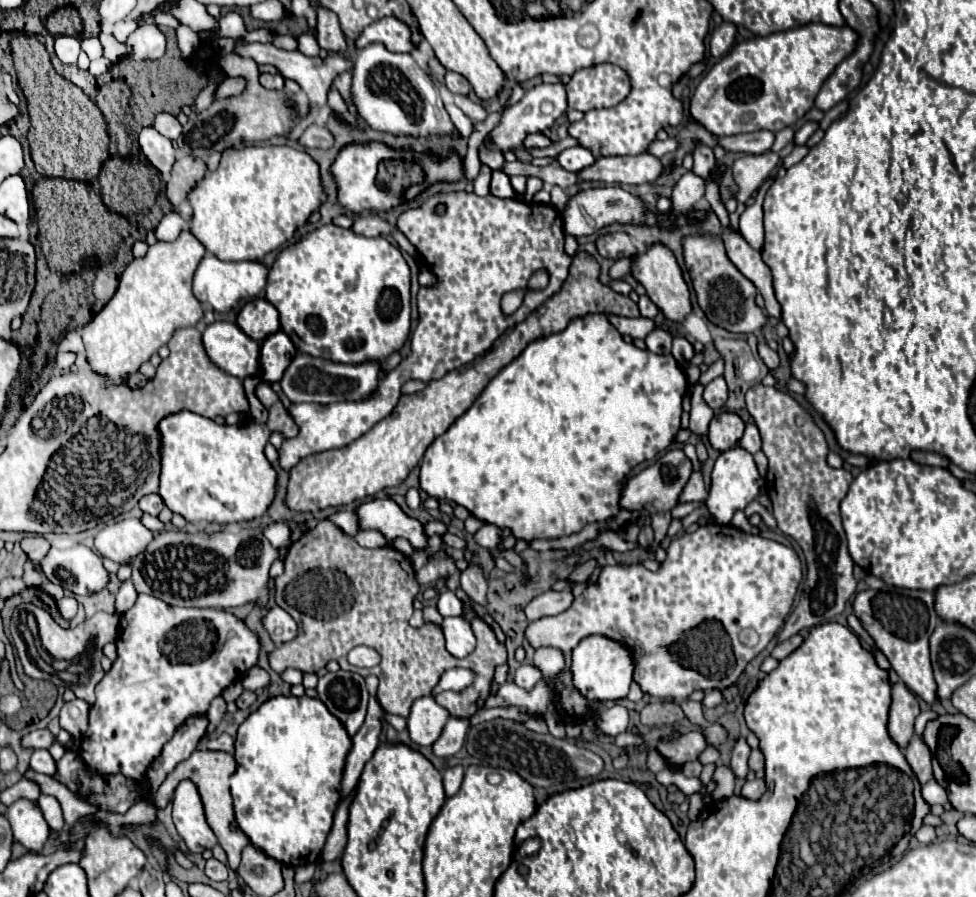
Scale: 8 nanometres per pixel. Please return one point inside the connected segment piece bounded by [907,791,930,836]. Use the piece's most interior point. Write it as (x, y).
(921, 808)

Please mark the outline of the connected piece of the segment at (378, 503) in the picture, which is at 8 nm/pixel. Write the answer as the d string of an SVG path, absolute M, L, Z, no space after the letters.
M374 498L356 508L360 530L378 530L386 540L406 538L414 548L426 546L424 528L418 520L406 516L392 498Z

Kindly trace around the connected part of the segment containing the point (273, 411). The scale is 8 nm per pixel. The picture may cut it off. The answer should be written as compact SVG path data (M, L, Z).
M278 400L274 406L268 408L268 422L266 422L266 426L268 426L270 430L282 432L282 434L288 436L288 438L298 436L298 430L300 430L298 424L292 420L292 416L288 414L288 410L282 406L280 400Z

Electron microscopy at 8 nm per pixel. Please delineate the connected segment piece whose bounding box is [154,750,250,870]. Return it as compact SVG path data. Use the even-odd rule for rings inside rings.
M194 750L194 754L188 760L180 762L166 776L166 780L160 784L160 788L154 794L154 804L156 804L156 808L162 810L162 808L166 808L172 802L174 790L178 788L178 784L182 780L190 778L198 786L198 792L200 792L202 802L204 802L206 820L208 820L210 828L214 830L214 834L218 838L218 844L228 854L228 864L230 864L232 870L238 868L244 846L250 846L250 840L246 838L246 834L238 828L238 824L234 820L234 804L232 804L232 794L230 794L230 778L232 778L234 772L236 772L236 760L234 760L232 754L228 754L228 752L210 752L210 750Z

